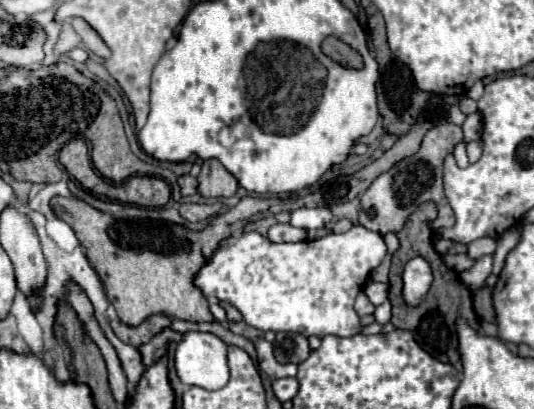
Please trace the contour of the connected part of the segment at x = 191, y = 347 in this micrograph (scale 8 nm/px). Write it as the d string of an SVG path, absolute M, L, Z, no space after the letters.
M185 332L175 344L175 372L185 386L201 386L205 390L219 390L229 382L227 344L209 332Z

